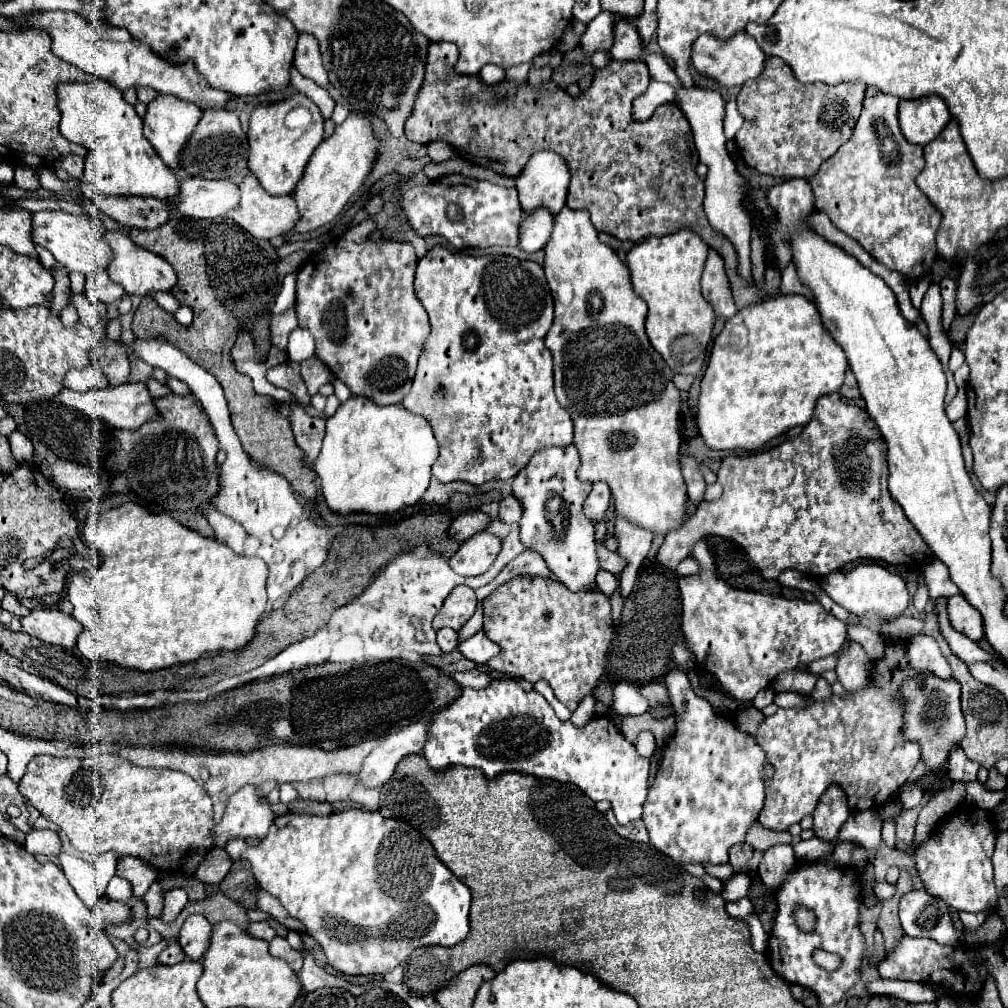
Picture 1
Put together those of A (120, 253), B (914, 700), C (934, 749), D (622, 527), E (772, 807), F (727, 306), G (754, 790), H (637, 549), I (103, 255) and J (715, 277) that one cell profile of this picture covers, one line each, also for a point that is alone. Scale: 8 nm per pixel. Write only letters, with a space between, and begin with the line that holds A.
A
B C
D H
E
F J
G
I

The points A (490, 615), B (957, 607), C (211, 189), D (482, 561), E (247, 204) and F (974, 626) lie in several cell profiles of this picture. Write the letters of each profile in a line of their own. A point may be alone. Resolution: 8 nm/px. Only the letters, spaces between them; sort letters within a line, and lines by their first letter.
A
B F
C
D
E

